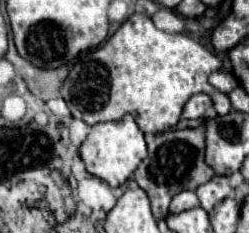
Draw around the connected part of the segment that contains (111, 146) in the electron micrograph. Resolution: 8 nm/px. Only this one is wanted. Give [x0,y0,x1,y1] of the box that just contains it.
[80,115,146,187]

